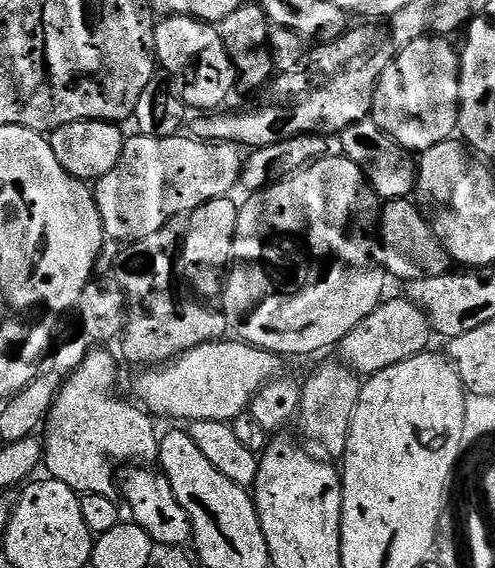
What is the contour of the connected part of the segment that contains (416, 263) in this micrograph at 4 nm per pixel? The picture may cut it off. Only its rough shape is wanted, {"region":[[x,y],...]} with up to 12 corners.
{"region":[[413,199],[380,208],[380,256],[401,282],[447,271]]}

